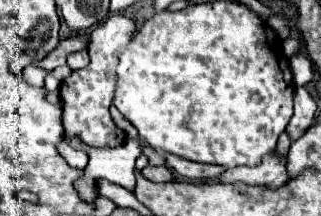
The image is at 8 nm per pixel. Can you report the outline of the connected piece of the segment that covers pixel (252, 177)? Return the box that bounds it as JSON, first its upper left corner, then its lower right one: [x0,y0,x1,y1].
[221,150,289,188]

